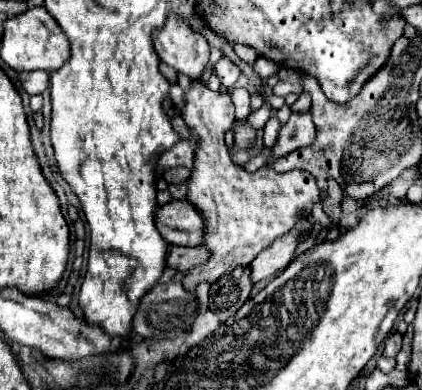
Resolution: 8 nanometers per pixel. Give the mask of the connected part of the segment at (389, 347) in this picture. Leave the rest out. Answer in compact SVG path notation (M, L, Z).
M399 331L391 333L391 337L389 337L387 343L385 343L383 355L385 355L385 357L395 357L395 355L399 353L399 349L401 349L401 339L403 339L403 335L401 335Z

